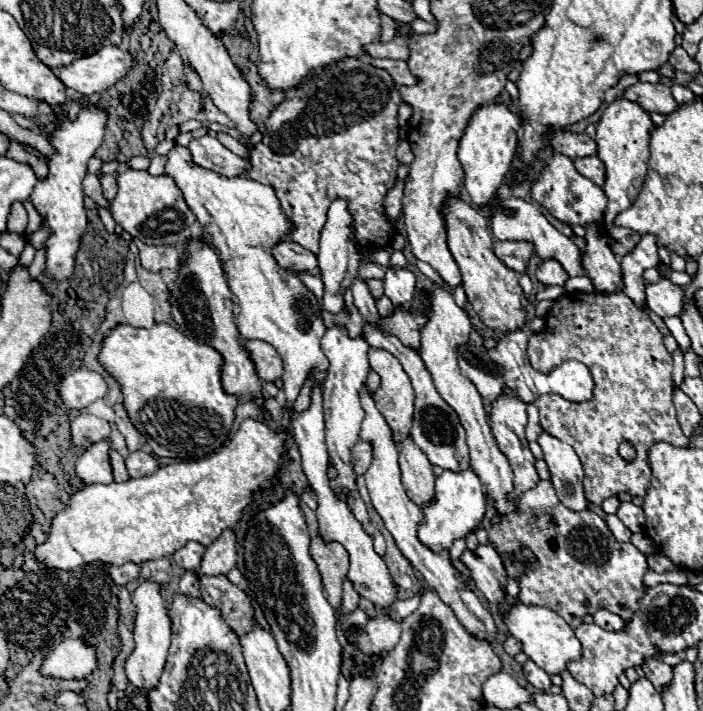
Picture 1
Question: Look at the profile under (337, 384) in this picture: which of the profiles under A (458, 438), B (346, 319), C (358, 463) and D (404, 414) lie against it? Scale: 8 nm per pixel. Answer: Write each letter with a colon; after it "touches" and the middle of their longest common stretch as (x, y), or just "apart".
A: touches (366, 340)
B: touches (345, 330)
C: touches (350, 459)
D: touches (368, 358)

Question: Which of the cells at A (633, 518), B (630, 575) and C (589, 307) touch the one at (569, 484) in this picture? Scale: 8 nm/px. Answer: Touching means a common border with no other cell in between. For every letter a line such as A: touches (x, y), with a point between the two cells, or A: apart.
A: apart
B: touches (563, 502)
C: touches (579, 460)

